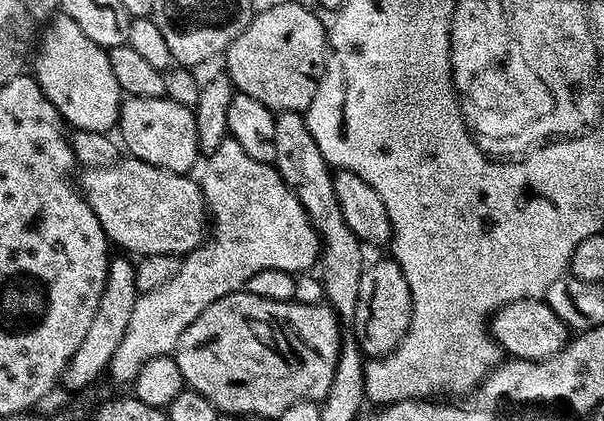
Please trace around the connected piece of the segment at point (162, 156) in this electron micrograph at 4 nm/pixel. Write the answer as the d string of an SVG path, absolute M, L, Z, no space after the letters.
M127 97L118 113L117 133L122 133L120 142L127 146L135 158L144 160L156 168L164 168L173 174L189 175L194 161L200 158L197 140L195 111L184 104L176 104L170 98Z

